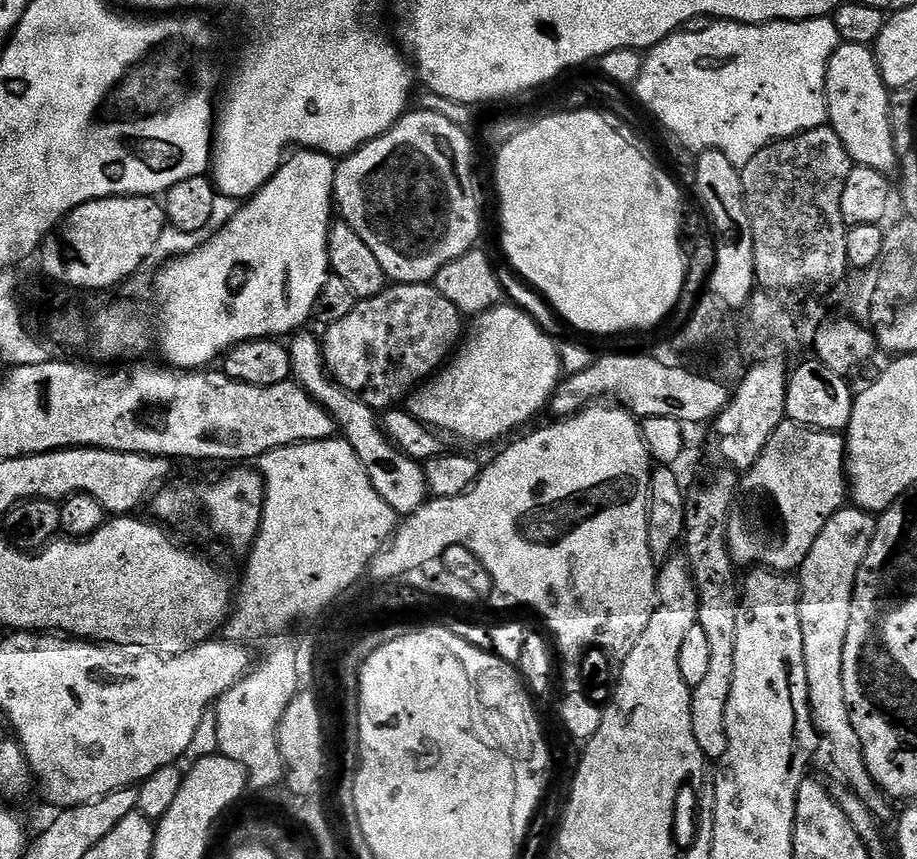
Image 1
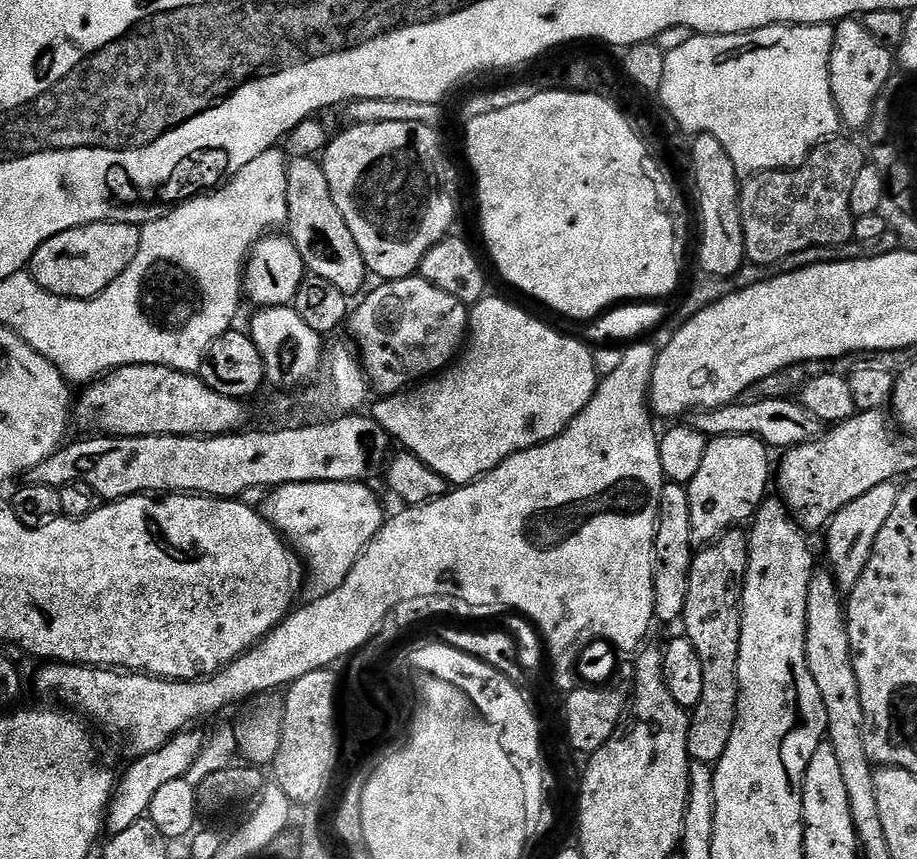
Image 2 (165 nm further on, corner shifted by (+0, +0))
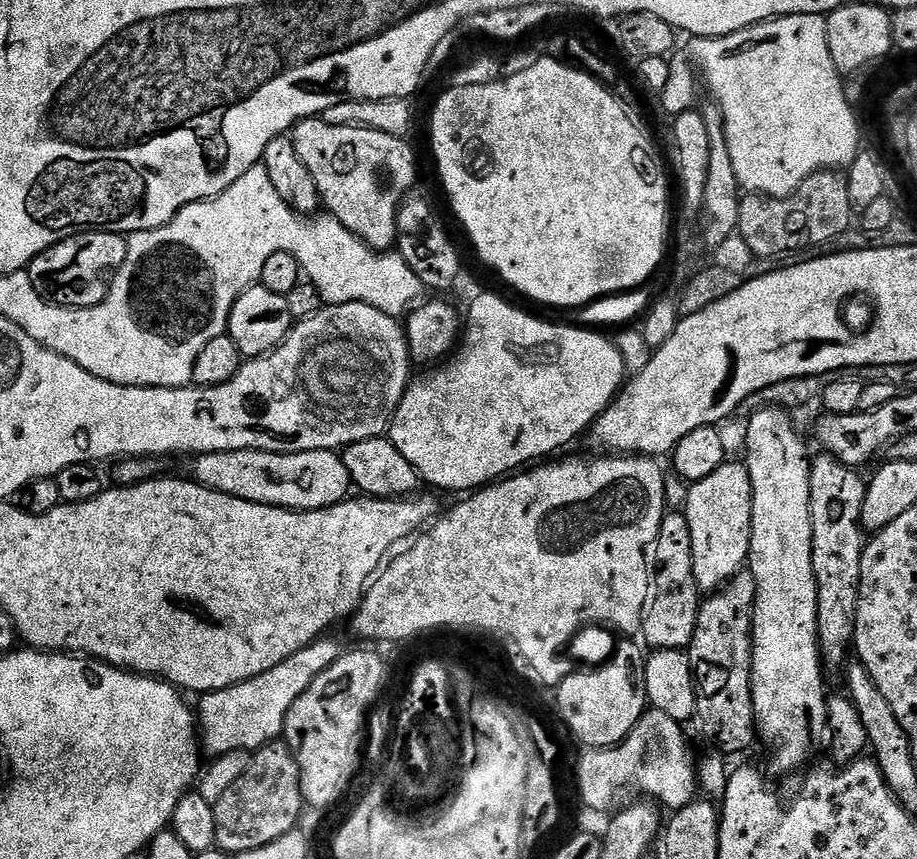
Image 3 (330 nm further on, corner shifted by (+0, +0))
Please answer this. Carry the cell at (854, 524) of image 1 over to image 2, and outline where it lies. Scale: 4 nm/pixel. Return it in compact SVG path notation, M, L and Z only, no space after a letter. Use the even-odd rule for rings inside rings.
M889 482L882 486L874 486L874 490L866 490L862 498L854 498L854 502L842 506L842 510L838 510L832 523L827 525L829 564L827 567L835 576L836 583L841 589L852 589L858 582L858 578L862 578L862 570L866 570L866 562L870 562L874 542L882 526L886 526L886 518L890 518L899 497L900 488L895 483Z

